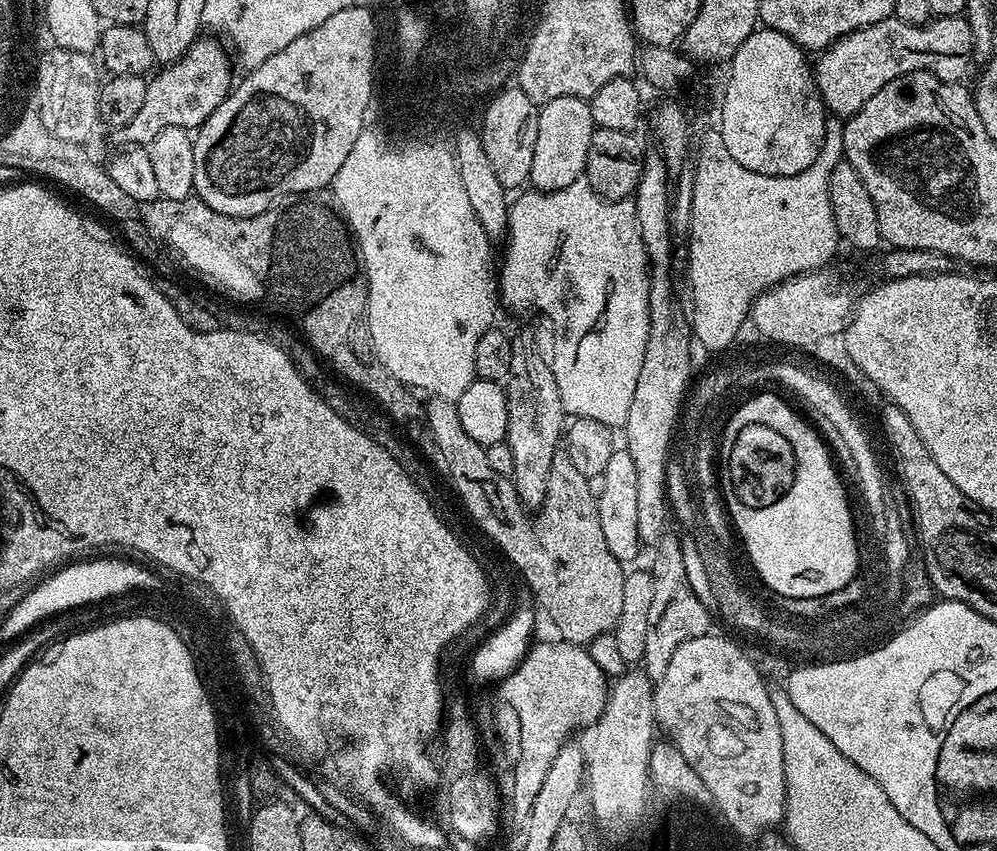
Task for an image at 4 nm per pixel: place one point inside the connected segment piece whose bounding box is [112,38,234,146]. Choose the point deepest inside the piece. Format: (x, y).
(185, 93)

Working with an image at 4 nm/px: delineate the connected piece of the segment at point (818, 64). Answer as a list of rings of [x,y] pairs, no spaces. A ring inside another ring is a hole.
[[[937,16],[927,24],[907,24],[895,18],[854,30],[823,49],[814,60],[816,88],[833,117],[853,116],[886,82],[911,72],[929,72],[942,82],[961,83],[972,59],[971,30],[965,17]]]

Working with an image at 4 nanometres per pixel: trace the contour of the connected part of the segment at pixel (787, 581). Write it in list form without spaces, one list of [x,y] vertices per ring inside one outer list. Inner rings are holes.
[[[764,392],[750,397],[729,418],[718,444],[722,500],[747,559],[756,572],[764,572],[768,585],[780,588],[780,593],[807,599],[841,590],[854,579],[860,562],[852,525],[854,512],[848,509],[844,484],[832,465],[833,453],[817,432],[782,397]]]

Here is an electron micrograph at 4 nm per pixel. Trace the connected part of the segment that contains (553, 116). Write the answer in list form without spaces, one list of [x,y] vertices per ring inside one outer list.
[[[583,96],[554,98],[539,105],[538,142],[534,142],[534,162],[530,166],[530,184],[533,189],[553,192],[570,186],[570,182],[584,176],[586,158],[590,150],[590,138],[597,126],[590,114],[588,100]]]

